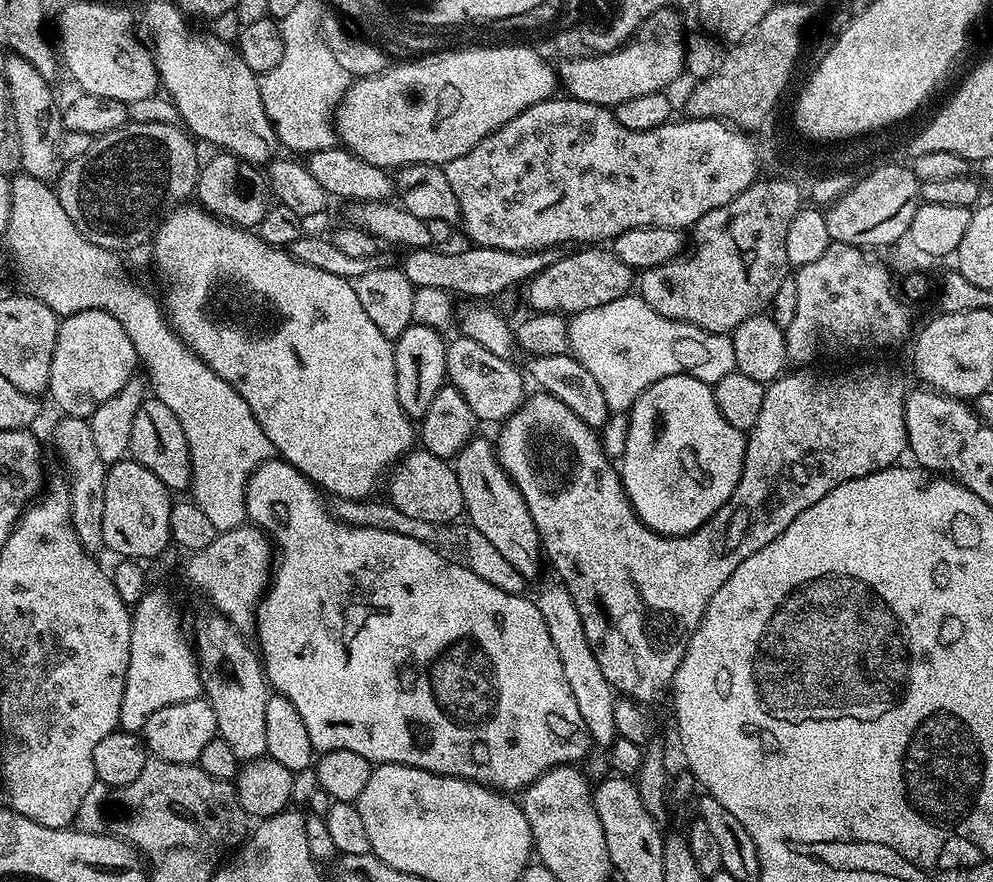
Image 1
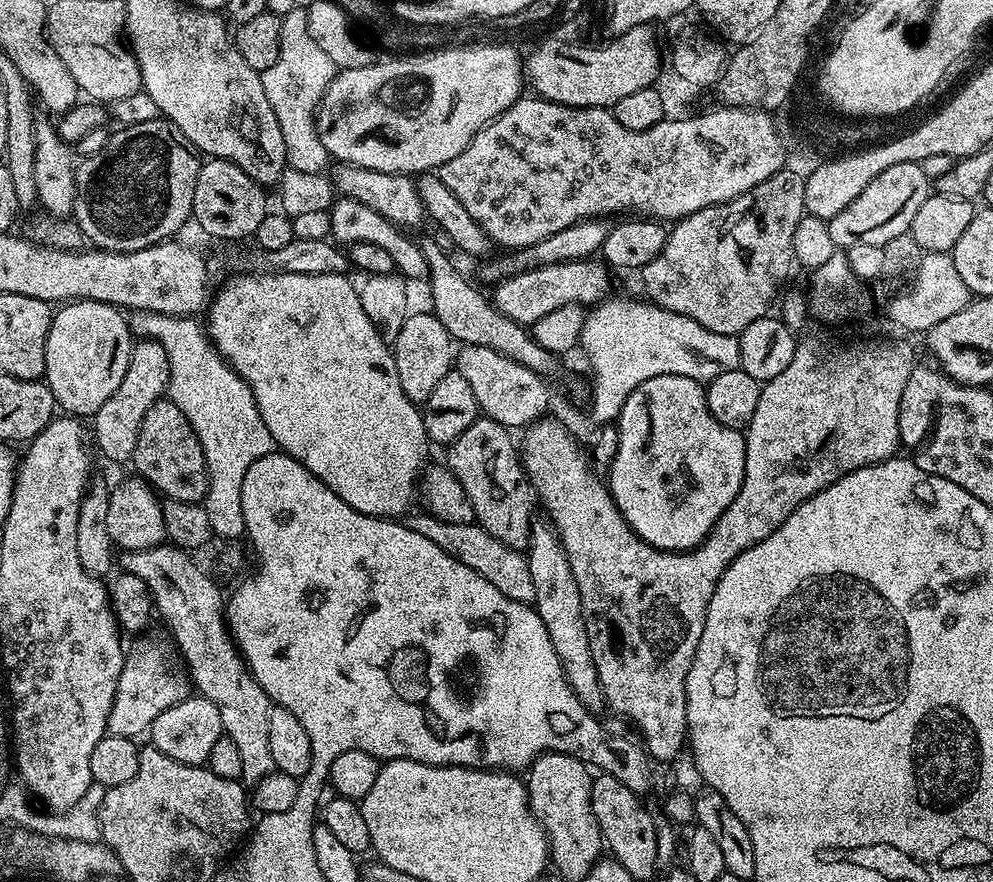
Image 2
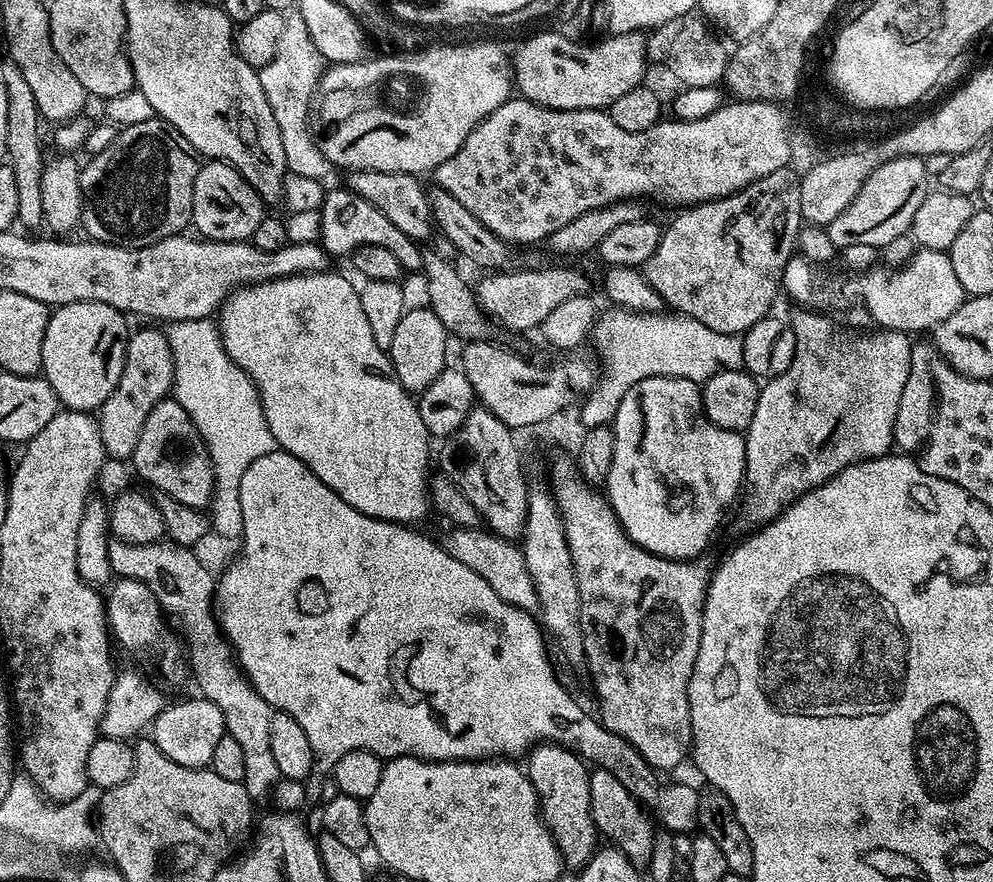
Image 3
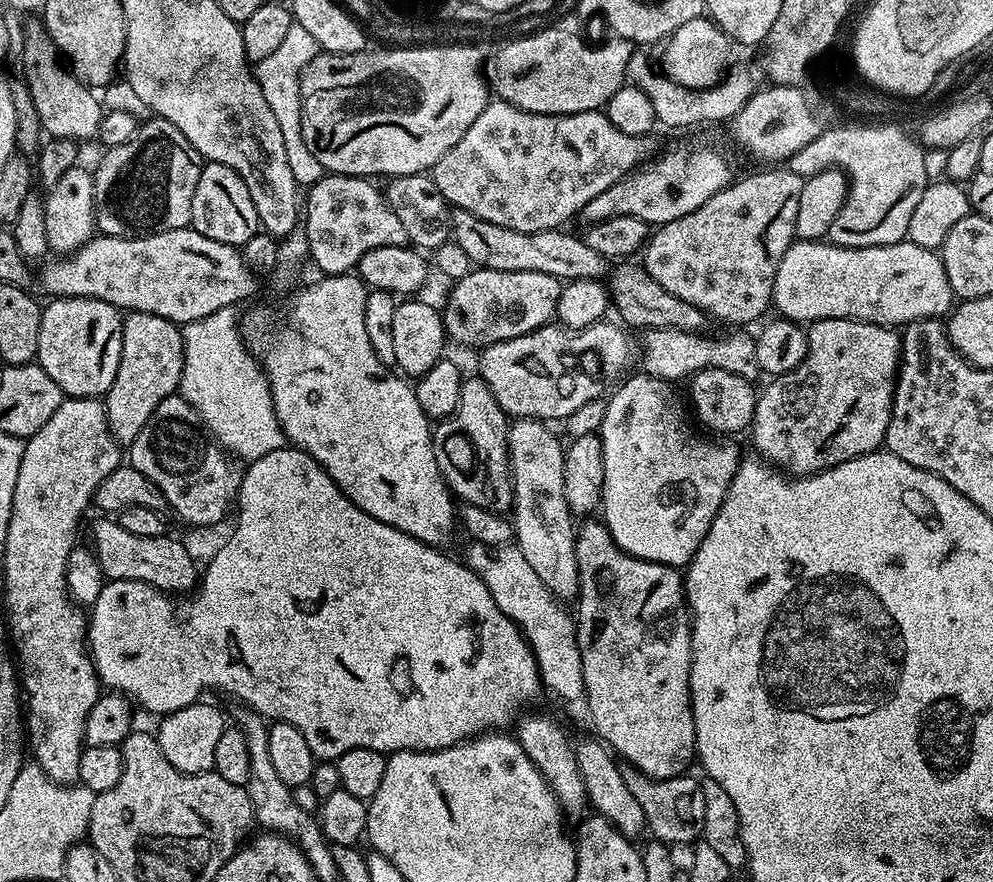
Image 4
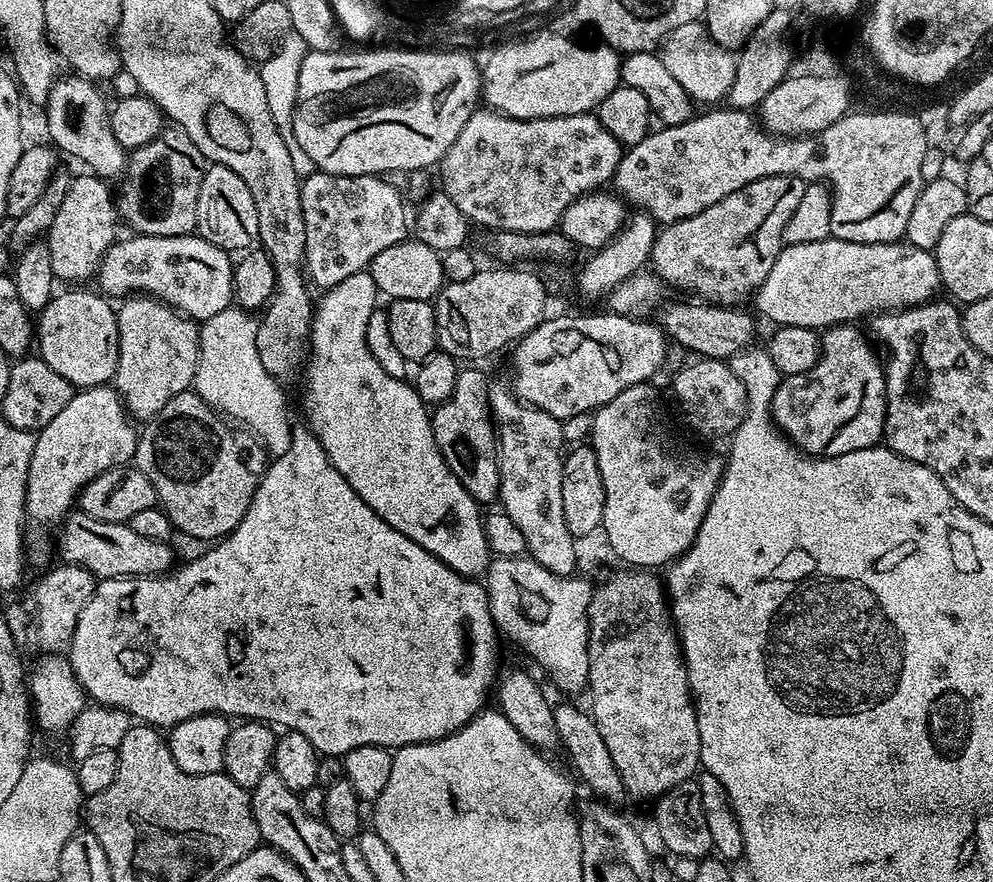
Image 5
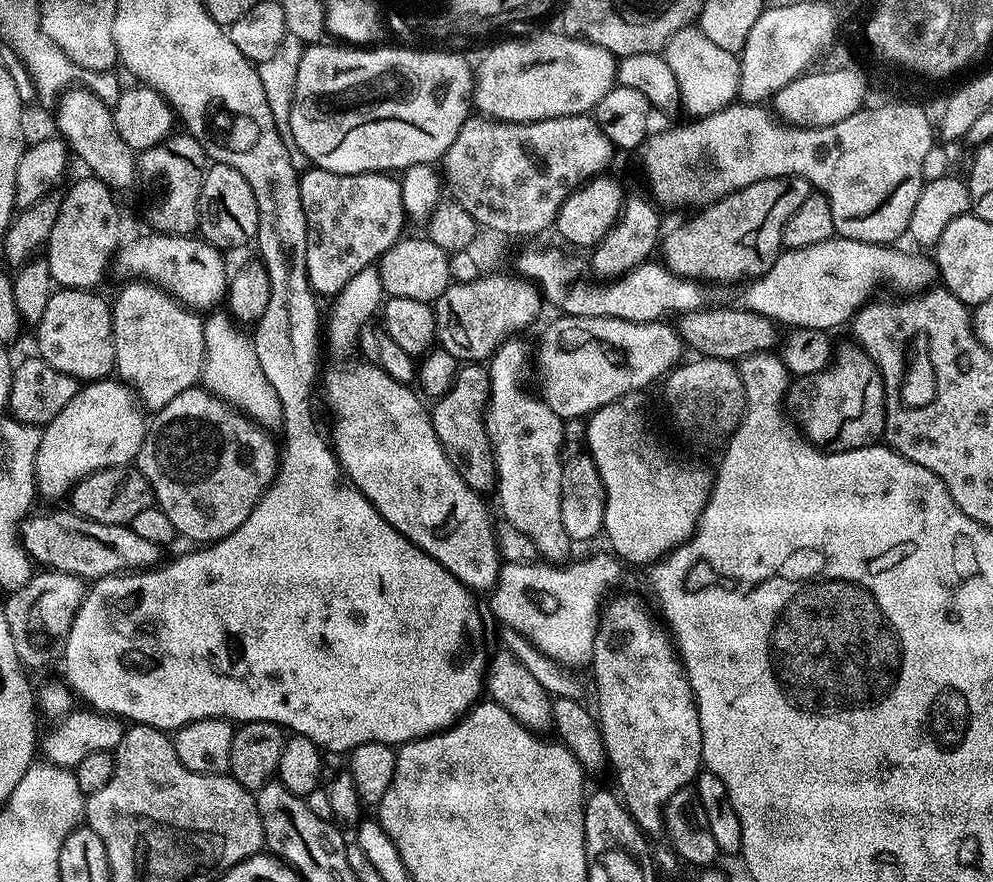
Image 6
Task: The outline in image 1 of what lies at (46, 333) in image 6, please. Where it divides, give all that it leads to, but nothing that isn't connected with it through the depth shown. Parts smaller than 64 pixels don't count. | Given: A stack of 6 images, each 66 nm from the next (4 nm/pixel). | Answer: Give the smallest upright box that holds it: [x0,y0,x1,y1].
[47,310,138,416]

